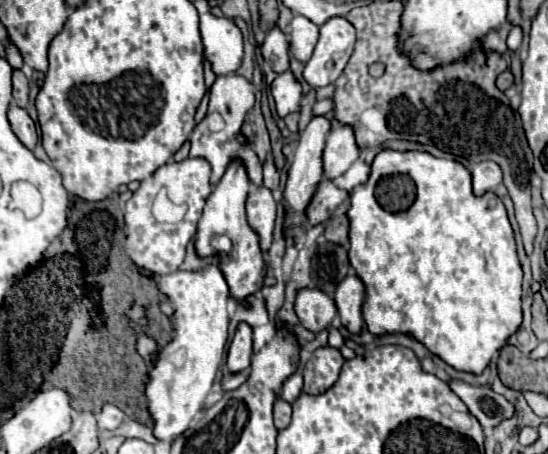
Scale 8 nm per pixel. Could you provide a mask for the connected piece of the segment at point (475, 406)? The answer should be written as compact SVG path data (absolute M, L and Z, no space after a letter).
M455 378L449 380L449 386L463 400L469 412L481 422L481 426L493 428L513 414L513 404L487 386L473 386Z

